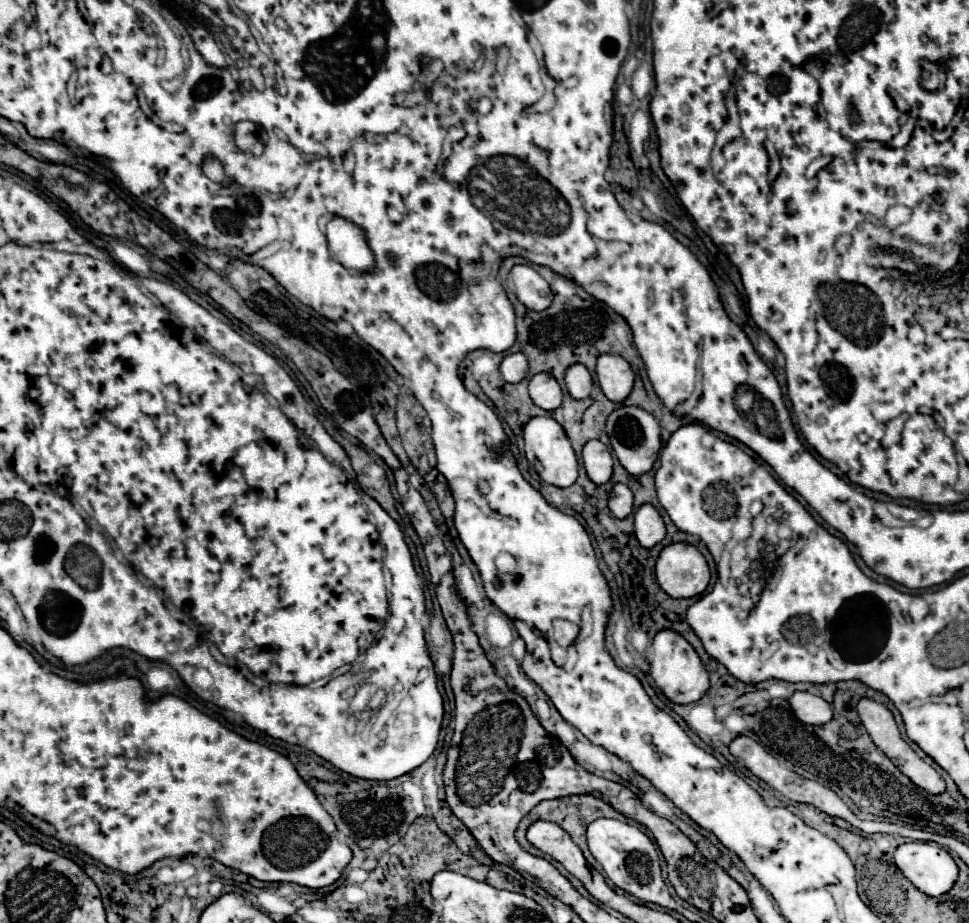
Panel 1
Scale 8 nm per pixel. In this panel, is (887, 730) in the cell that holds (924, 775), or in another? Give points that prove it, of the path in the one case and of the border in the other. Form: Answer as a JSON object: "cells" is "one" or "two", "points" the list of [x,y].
{"cells":"one","points":[[903,753]]}

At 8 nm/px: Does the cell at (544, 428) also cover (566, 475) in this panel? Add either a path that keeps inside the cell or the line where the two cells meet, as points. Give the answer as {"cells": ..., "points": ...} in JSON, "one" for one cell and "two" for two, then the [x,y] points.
{"cells":"one","points":[[547,454]]}

